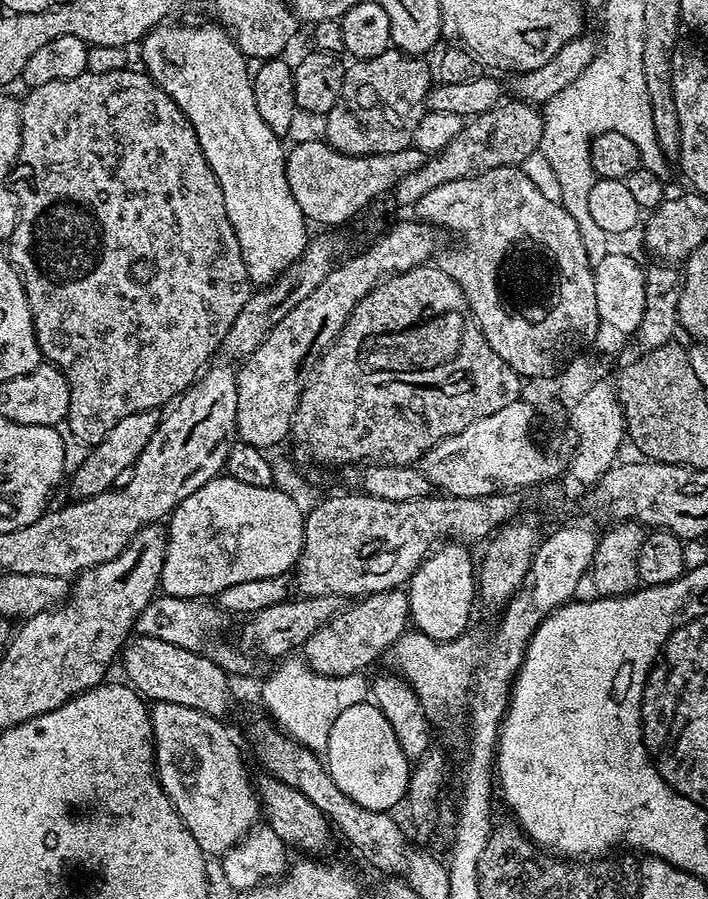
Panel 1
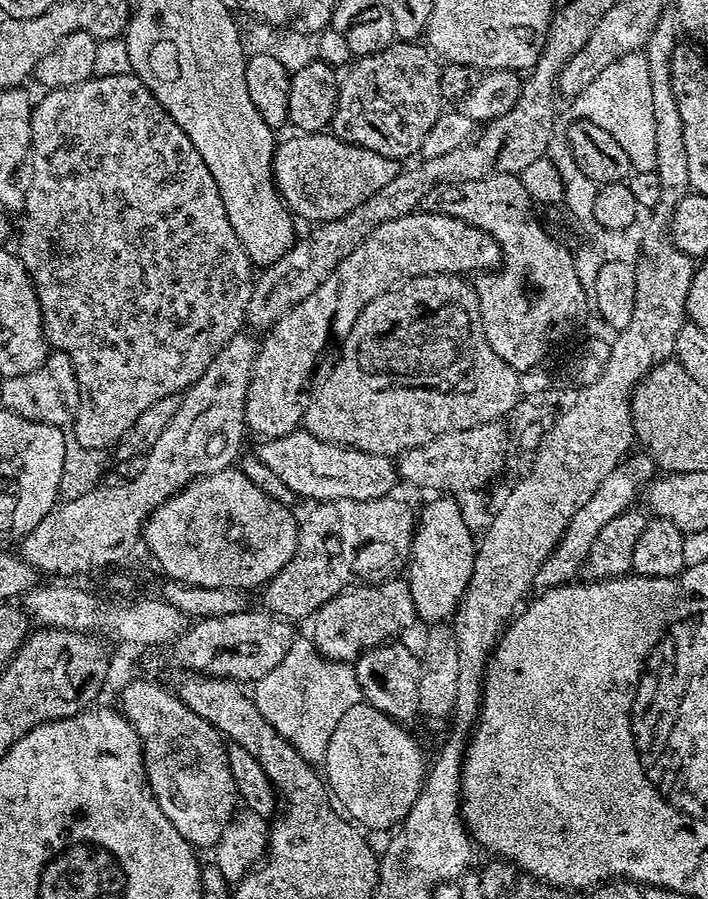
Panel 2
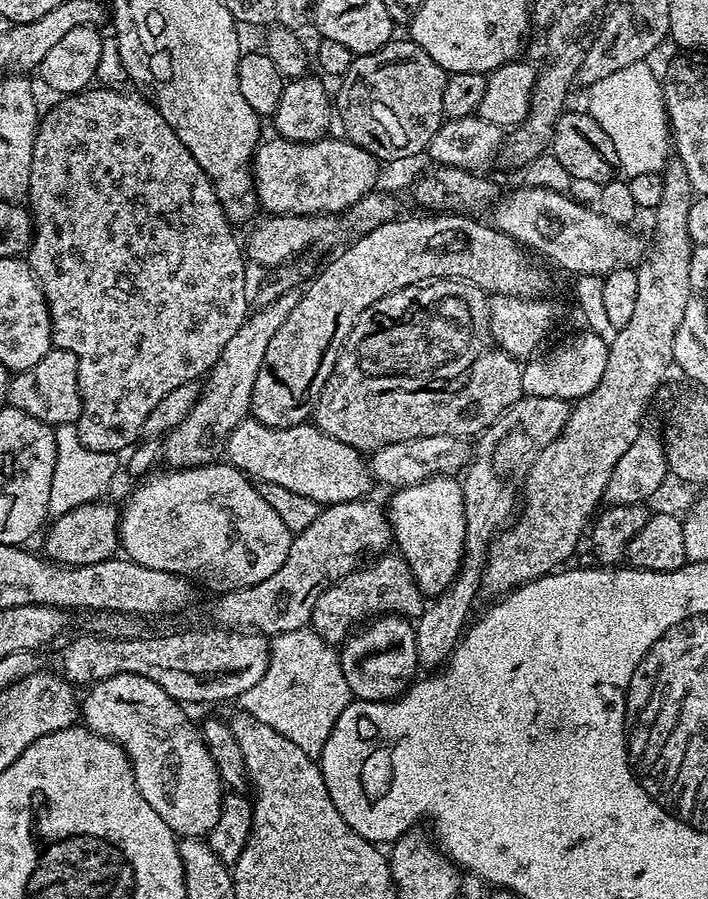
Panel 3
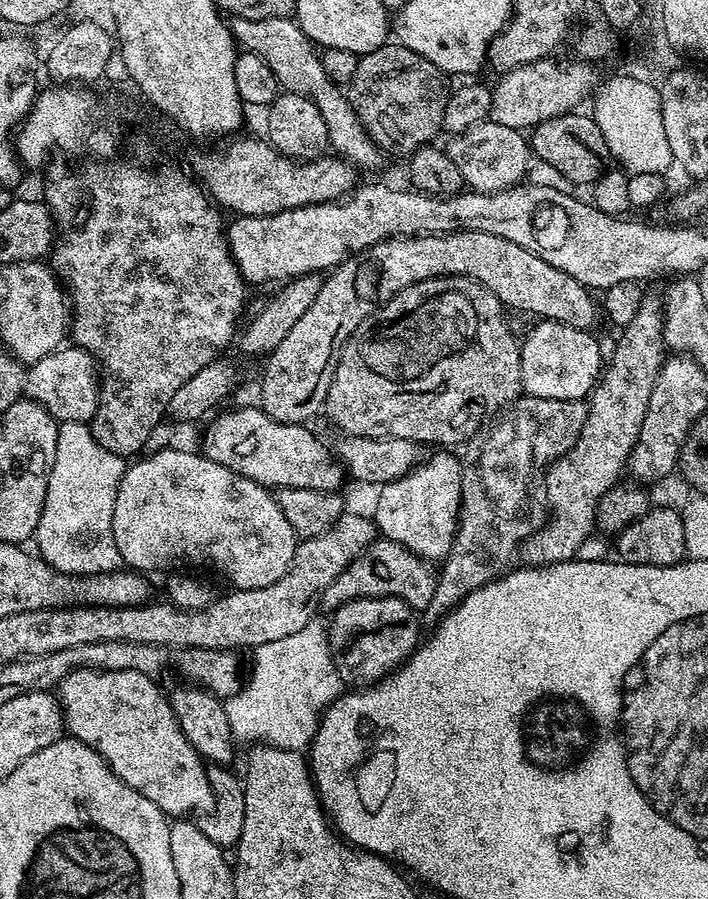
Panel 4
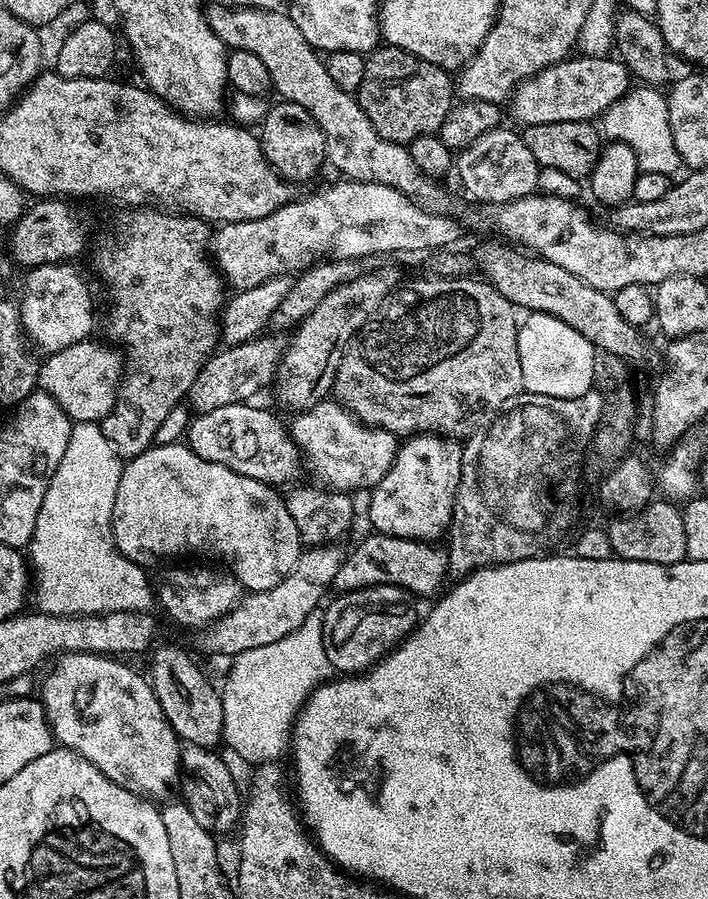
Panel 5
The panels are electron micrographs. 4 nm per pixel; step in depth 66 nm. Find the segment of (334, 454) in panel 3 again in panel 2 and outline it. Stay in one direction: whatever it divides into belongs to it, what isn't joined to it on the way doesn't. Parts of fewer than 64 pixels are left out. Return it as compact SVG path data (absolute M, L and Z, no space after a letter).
M297 430L290 435L264 440L259 444L261 445L256 449L257 458L270 467L297 497L310 498L309 501L312 502L380 500L384 496L391 495L400 480L397 465L389 457L358 451L356 448L347 448L344 445L326 443L309 434L307 430Z

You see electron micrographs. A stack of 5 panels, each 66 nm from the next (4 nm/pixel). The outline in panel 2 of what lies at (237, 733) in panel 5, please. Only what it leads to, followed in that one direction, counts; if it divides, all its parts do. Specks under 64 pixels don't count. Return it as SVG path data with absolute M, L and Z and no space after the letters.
M308 638L293 639L286 658L282 658L270 674L255 681L254 688L254 699L258 710L262 710L262 718L313 766L323 765L330 734L334 734L346 710L358 706L364 699L355 667L341 660L327 660Z

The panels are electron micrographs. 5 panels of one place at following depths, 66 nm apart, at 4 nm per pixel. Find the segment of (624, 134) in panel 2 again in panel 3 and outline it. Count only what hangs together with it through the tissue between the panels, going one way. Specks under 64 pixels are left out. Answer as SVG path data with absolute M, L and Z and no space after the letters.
M641 62L626 66L626 70L618 70L615 74L602 78L602 82L593 85L587 93L586 111L596 119L598 126L602 126L602 130L606 130L606 134L612 136L614 150L618 150L619 171L628 178L651 172L663 173L670 159L670 125L668 111L664 109L664 89L661 77L652 73L650 65L651 63Z

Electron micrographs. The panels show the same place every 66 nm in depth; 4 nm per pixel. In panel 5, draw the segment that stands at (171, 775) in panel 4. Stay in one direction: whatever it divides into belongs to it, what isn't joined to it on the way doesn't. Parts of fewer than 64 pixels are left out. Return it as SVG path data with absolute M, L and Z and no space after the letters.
M94 652L67 653L59 661L61 664L45 678L42 703L53 737L63 747L85 756L118 786L148 798L157 798L170 791L182 775L182 741L165 718L151 683L145 677L143 680L130 665L119 664L116 660L119 659Z

